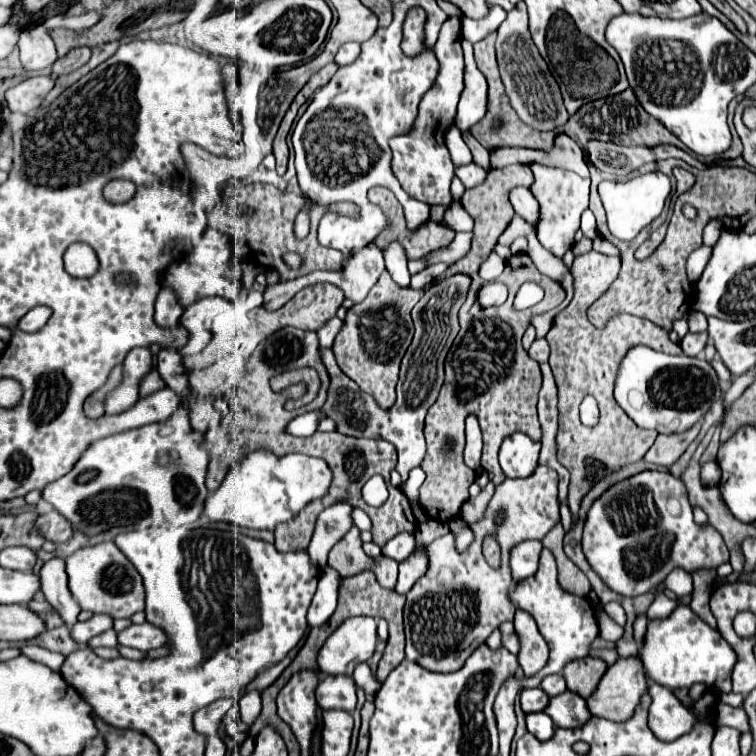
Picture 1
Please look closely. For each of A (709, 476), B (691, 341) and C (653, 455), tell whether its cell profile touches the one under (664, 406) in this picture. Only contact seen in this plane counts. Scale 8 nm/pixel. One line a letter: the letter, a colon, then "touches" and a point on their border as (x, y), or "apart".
A: apart
B: touches (691, 355)
C: touches (680, 432)

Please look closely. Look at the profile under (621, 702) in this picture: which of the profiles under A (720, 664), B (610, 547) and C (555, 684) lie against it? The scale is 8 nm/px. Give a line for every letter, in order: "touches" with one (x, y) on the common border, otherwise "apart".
A: touches (643, 667)
B: apart
C: apart

